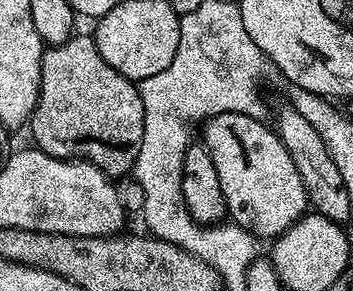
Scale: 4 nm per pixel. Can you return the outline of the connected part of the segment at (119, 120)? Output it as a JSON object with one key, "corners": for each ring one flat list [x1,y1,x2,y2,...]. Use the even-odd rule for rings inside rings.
{"corners":[[76,33,65,44,43,51,39,99,31,114,30,130,35,137,34,145,49,156,86,160,98,170,103,170,108,178,119,180,122,174,130,175,134,171,137,152,141,152,141,140,145,132,145,108,139,95,139,87,132,79,121,76,117,68,107,63,90,33]]}

